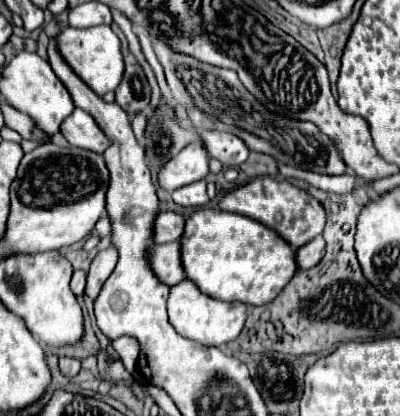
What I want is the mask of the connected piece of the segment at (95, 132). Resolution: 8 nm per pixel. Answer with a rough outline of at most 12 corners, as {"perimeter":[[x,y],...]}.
{"perimeter":[[80,108],[60,130],[72,146],[104,154],[108,136]]}

